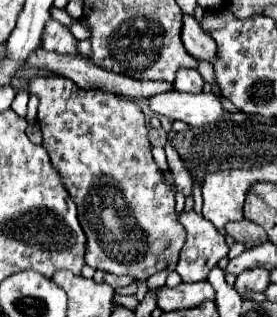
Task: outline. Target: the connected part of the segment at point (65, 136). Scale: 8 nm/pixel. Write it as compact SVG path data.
M36 77L36 79L30 79L30 85L28 85L28 91L38 95L40 103L38 103L38 123L42 127L42 135L44 135L44 141L42 141L42 147L46 149L46 153L50 155L50 161L52 165L58 169L72 201L76 203L78 207L78 221L86 233L86 239L88 239L88 245L86 245L86 263L94 269L102 269L102 271L108 271L108 273L114 273L114 275L128 275L132 279L148 279L150 275L154 275L156 271L174 271L176 269L176 263L178 263L178 255L180 255L180 249L186 241L186 231L184 227L180 225L178 217L176 217L176 211L174 211L174 189L170 183L166 183L164 175L158 171L154 159L152 159L152 145L150 145L150 139L148 139L148 129L146 129L146 123L144 123L144 113L140 111L140 107L132 101L132 99L124 99L124 97L118 97L118 95L112 95L112 93L106 93L106 91L86 91L86 89L80 89L76 87L76 83L72 83L70 79L66 77Z

